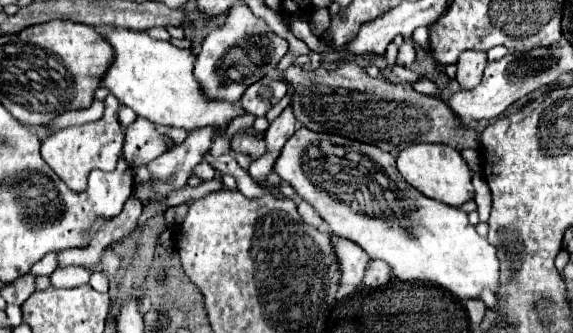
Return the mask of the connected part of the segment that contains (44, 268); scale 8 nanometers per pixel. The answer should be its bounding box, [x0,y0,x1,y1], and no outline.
[28,254,56,276]

